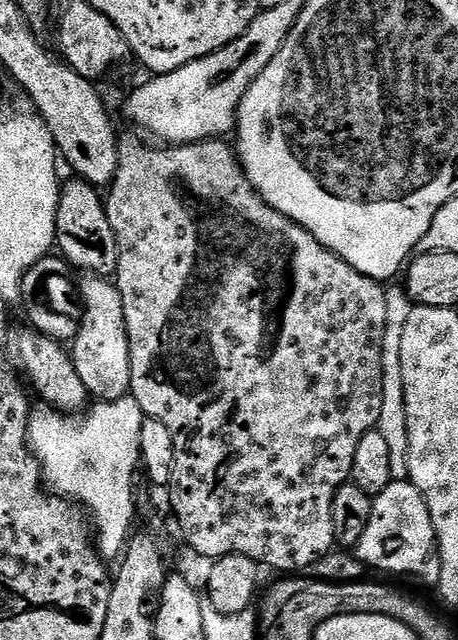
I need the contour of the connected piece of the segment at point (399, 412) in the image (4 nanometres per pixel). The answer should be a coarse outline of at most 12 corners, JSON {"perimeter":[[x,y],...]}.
{"perimeter":[[386,288],[383,331],[383,435],[391,467],[409,467],[403,395],[403,331],[414,302]]}

